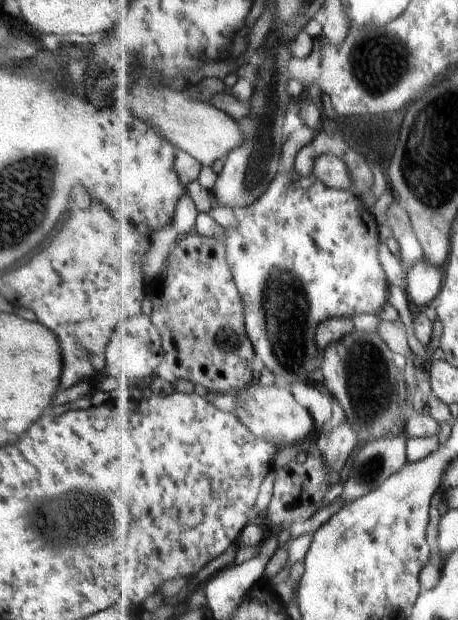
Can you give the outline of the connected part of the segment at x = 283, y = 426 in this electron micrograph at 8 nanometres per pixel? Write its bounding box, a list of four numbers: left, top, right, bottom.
[235,382,316,448]

